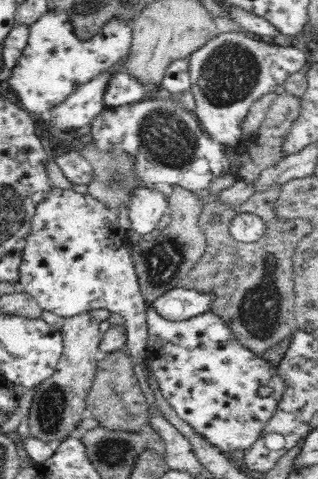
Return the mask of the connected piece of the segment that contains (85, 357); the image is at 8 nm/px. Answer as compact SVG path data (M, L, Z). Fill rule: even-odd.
M89 312L64 318L61 329L63 353L57 362L55 373L43 381L34 392L28 418L29 433L45 443L58 443L76 434L79 421L85 417L85 397L93 385L100 358L102 333L99 321Z

